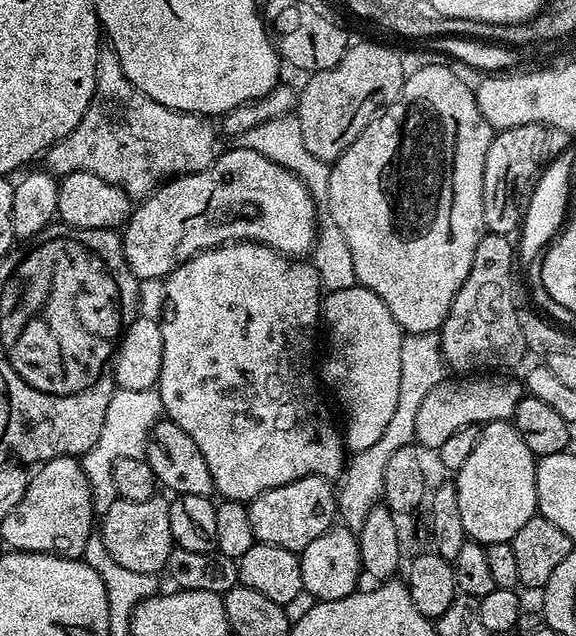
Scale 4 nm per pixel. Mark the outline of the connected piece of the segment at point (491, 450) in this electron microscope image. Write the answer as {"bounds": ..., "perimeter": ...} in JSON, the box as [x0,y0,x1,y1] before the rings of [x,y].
{"bounds":[454,420,537,545],"perimeter":[[[492,420],[479,429],[474,450],[470,450],[470,458],[466,458],[466,466],[462,466],[454,476],[454,483],[458,490],[458,510],[462,514],[465,537],[471,538],[475,543],[482,545],[493,544],[494,542],[510,542],[514,538],[514,534],[518,534],[518,530],[522,530],[522,526],[526,526],[526,522],[530,522],[530,518],[537,515],[536,462],[537,457],[533,456],[530,446],[526,446],[526,442],[522,442],[522,434],[518,434],[515,424],[507,420]]]}

